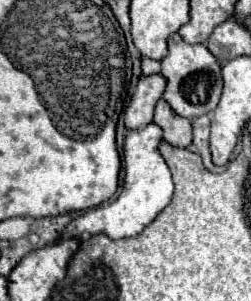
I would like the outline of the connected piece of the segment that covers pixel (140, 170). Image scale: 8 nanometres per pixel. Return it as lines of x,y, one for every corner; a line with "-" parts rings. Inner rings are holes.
149,124
141,130
127,130
125,136
125,184
115,202
97,206
73,218
63,234
63,238
79,238
93,234
107,234
109,238
127,238
137,236
147,224
151,224
157,214
171,202
173,180
167,162
159,154
159,144
163,140
163,130
157,124

